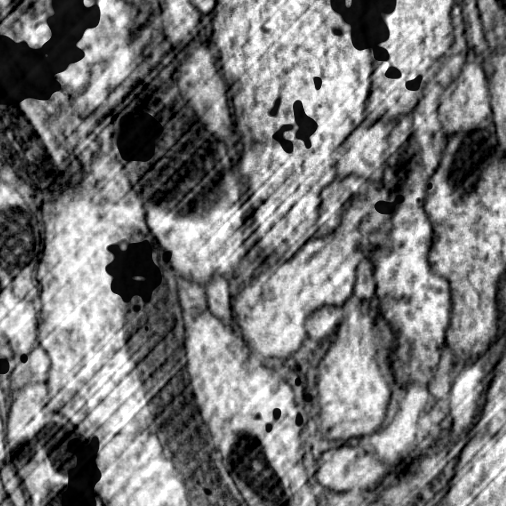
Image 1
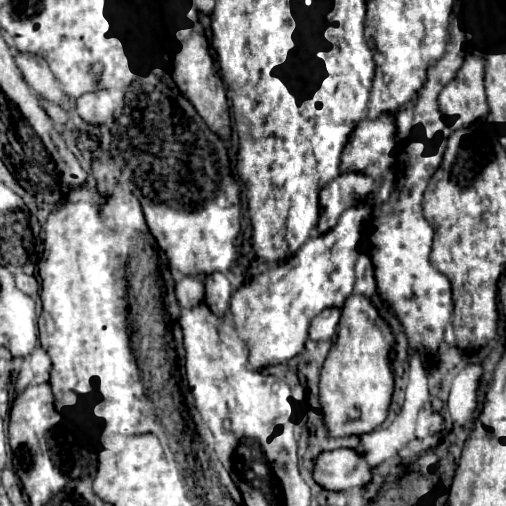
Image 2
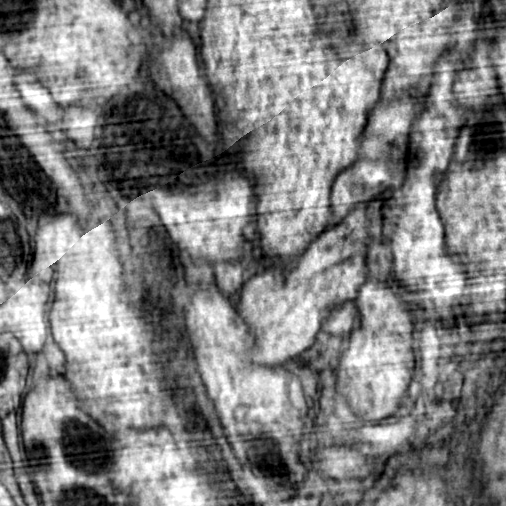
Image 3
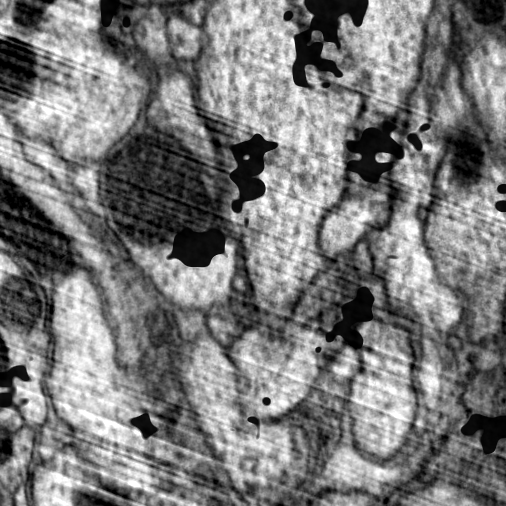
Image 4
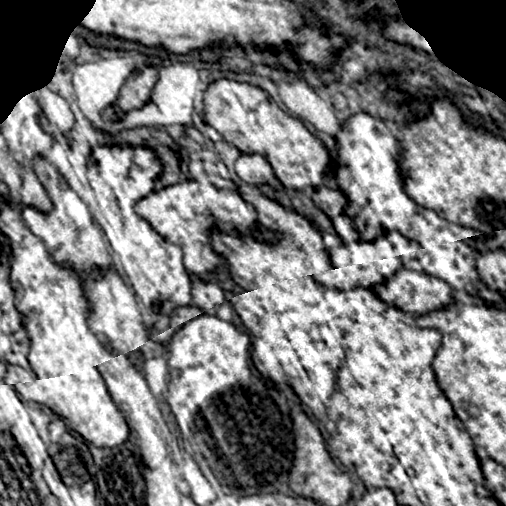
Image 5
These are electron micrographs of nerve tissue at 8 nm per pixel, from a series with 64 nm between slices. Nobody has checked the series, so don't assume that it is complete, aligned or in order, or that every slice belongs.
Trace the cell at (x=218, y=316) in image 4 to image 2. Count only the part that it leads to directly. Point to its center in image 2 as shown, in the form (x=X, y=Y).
(x=218, y=291)

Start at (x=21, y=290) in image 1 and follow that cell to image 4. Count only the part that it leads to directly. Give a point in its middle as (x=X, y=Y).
(x=42, y=340)

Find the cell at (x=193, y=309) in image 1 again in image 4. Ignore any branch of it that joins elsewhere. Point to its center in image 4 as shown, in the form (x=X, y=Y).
(x=193, y=325)

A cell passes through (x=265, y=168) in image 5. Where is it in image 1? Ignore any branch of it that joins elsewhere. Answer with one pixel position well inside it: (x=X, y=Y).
(x=319, y=322)

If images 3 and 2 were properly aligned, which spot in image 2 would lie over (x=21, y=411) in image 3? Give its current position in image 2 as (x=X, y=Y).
(x=9, y=419)

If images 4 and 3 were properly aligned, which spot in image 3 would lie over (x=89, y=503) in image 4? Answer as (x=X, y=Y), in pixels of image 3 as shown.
(x=78, y=436)

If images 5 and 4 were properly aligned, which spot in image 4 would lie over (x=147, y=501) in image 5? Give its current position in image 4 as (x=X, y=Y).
(x=45, y=219)

